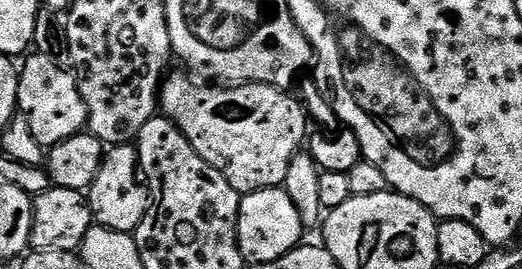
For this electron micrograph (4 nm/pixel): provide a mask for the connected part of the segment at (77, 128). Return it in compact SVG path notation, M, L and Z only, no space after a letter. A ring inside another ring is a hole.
M33 55L29 59L19 69L17 108L20 116L25 118L28 133L38 145L52 147L71 139L86 128L87 107L83 103L83 95L79 95L77 79L68 68L62 67L49 57Z

